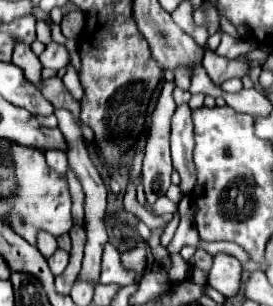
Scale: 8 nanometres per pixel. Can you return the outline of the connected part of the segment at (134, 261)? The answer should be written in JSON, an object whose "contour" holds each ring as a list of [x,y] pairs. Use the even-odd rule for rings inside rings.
{"contour":[[[139,241],[139,247],[135,247],[133,251],[121,255],[121,261],[127,269],[135,269],[139,273],[145,273],[145,267],[147,267],[147,253],[149,251],[149,245],[145,241]]]}

